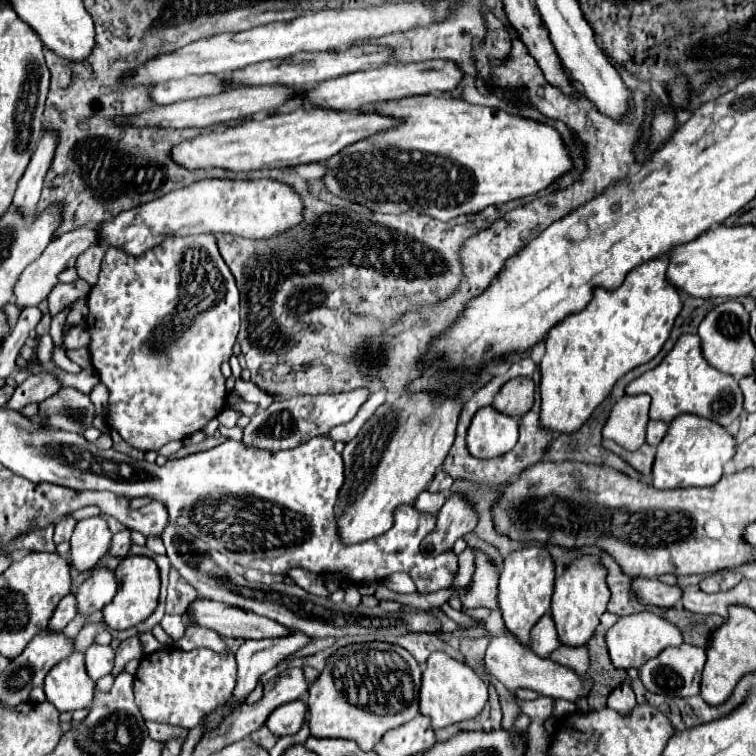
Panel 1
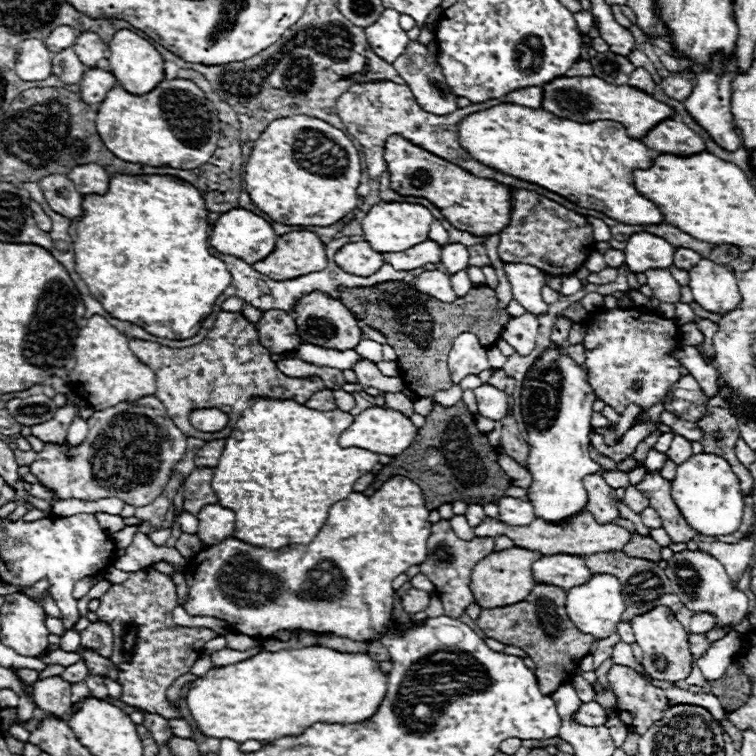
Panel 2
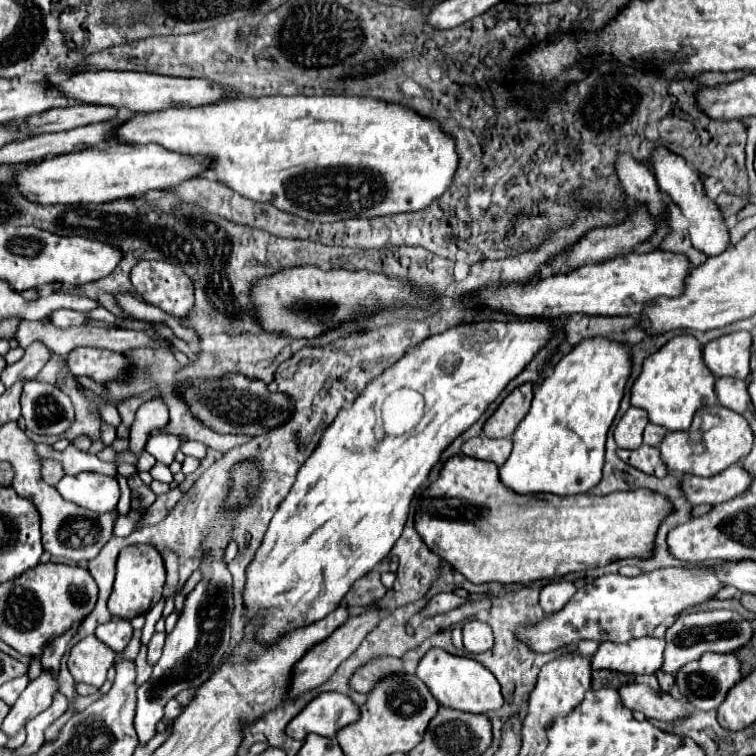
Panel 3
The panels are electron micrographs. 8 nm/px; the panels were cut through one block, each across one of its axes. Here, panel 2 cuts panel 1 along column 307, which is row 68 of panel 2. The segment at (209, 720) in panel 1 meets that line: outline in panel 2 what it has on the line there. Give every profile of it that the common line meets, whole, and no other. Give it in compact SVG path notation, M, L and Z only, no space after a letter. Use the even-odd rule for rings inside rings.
M636 68L636 70L630 74L628 84L630 84L630 86L638 86L638 90L646 90L648 94L654 94L654 92L656 92L656 84L654 84L652 76L648 74L648 70L644 70L644 68Z

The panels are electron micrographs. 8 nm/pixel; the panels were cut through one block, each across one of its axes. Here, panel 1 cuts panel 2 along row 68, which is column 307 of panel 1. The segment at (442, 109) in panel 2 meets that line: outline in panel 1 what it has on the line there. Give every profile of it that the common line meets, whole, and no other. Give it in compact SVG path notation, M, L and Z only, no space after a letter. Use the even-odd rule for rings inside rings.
M356 388L352 392L342 394L326 394L326 396L296 396L284 402L274 402L266 410L260 410L252 416L250 424L244 428L242 442L252 448L266 450L288 450L292 446L300 446L314 436L328 434L334 426L350 422L360 406L368 400L366 388Z

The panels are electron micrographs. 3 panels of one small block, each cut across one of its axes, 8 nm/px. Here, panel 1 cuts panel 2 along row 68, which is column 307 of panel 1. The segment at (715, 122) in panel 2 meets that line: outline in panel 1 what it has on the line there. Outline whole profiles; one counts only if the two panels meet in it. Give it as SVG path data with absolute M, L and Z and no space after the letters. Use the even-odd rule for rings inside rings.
M294 700L294 702L282 704L268 716L266 726L272 730L272 734L276 738L296 734L304 724L306 710L308 710L308 706L302 700Z

